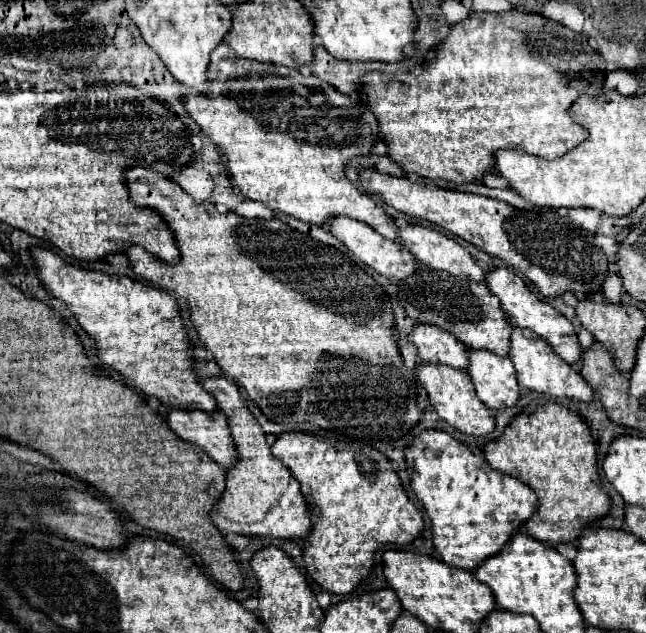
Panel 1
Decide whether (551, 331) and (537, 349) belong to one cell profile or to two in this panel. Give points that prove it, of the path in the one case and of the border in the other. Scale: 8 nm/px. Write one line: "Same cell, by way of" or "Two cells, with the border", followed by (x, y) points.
Two cells, with the border (512, 327), (529, 328), (537, 336), (546, 340), (547, 344), (553, 349), (553, 352), (558, 354), (563, 360), (566, 360), (567, 364), (577, 366)

